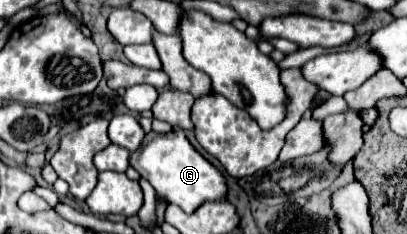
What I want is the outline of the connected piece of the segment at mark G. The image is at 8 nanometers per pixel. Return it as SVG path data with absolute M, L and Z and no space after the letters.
M176 128L168 134L146 134L142 146L130 154L130 164L144 176L156 194L170 204L178 204L186 214L192 214L204 202L222 202L228 198L228 184L224 174L212 166L186 138L184 130Z

